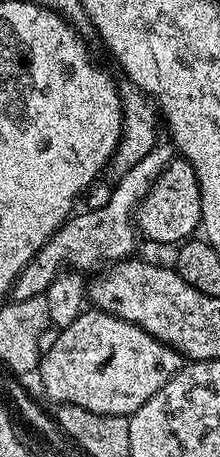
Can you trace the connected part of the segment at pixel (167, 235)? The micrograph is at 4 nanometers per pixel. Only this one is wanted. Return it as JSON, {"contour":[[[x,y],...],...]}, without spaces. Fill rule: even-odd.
{"contour":[[[174,158],[166,166],[163,174],[154,182],[154,186],[140,201],[140,207],[136,210],[134,223],[139,235],[156,244],[179,245],[189,239],[192,232],[201,227],[202,218],[202,194],[198,178],[194,174],[194,166],[183,158]]]}

